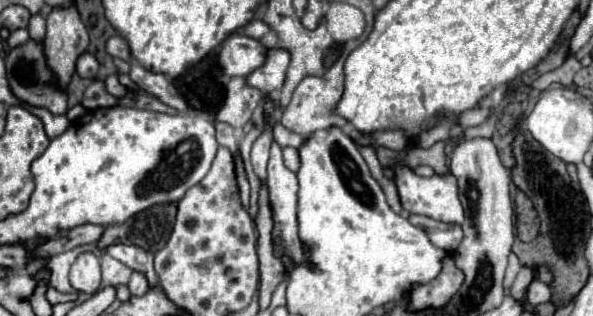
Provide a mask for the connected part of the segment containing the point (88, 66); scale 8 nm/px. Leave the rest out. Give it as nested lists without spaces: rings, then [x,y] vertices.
[[[82,54],[76,62],[76,70],[82,78],[94,78],[98,72],[98,60],[92,54]]]

